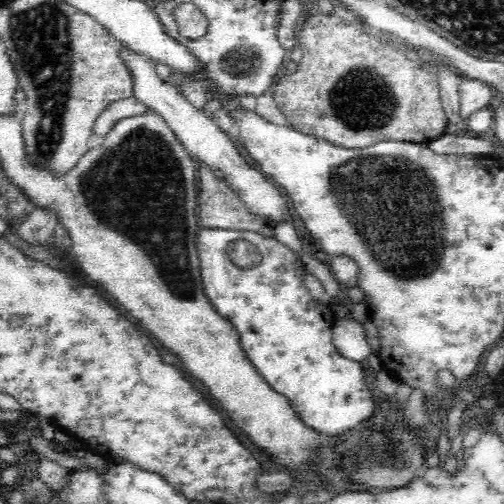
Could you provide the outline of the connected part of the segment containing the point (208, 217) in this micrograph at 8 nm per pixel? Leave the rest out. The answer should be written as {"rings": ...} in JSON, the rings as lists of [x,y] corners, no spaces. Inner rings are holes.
{"rings":[[[198,163],[199,177],[197,180],[201,183],[201,192],[199,196],[199,205],[197,206],[197,215],[199,216],[200,226],[206,228],[219,228],[224,230],[246,230],[260,235],[266,241],[276,241],[275,229],[266,220],[258,215],[252,214],[222,179],[218,179],[212,173],[212,169],[206,168],[206,165]]]}

